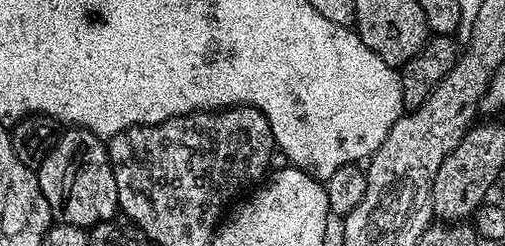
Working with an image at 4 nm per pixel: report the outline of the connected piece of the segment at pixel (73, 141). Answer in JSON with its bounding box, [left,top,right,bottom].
[38,126,120,229]

